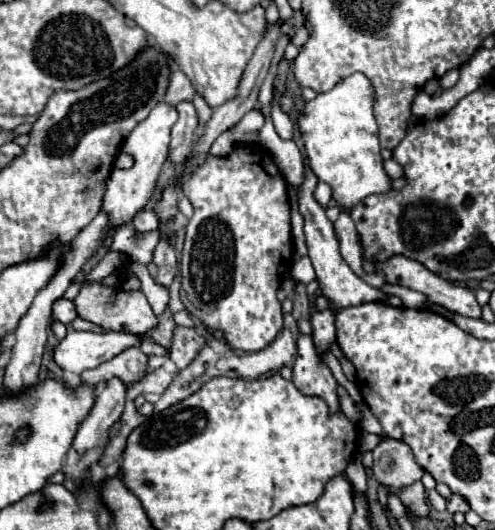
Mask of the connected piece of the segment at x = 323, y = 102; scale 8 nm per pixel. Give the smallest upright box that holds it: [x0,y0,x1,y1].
[299,73,393,213]

